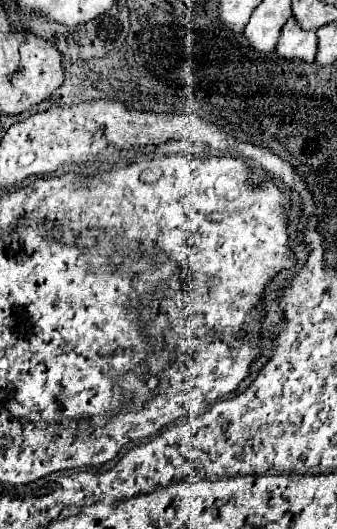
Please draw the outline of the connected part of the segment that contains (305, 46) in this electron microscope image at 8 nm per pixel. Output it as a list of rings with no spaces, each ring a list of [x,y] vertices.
[[[290,17],[282,27],[280,41],[276,43],[276,57],[294,63],[298,61],[312,63],[314,55],[316,55],[316,33],[302,31],[298,23]]]

